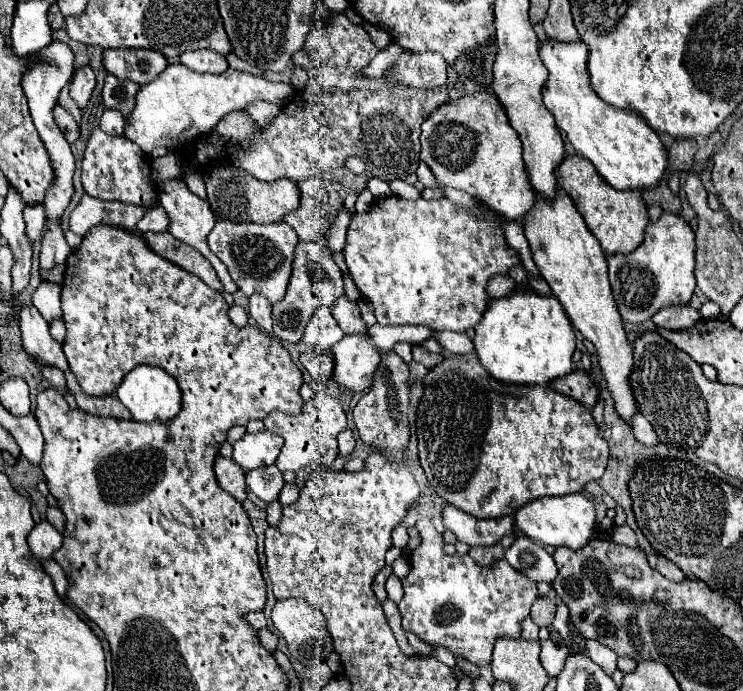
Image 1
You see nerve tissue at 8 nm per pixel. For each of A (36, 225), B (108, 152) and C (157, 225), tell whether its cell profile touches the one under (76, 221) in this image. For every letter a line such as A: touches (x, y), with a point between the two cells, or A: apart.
A: apart
B: touches (115, 200)
C: touches (140, 218)

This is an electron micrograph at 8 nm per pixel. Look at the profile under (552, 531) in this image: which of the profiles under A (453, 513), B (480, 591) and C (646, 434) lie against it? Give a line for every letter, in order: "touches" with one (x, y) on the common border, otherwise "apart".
A: touches (513, 524)
B: apart
C: apart

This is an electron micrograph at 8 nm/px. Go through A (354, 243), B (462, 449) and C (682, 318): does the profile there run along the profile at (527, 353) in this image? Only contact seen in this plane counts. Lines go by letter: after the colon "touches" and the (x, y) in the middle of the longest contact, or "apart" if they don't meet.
A: touches (483, 313)
B: touches (500, 379)
C: apart

